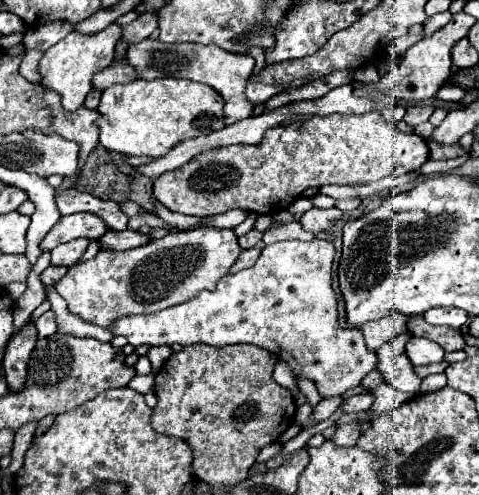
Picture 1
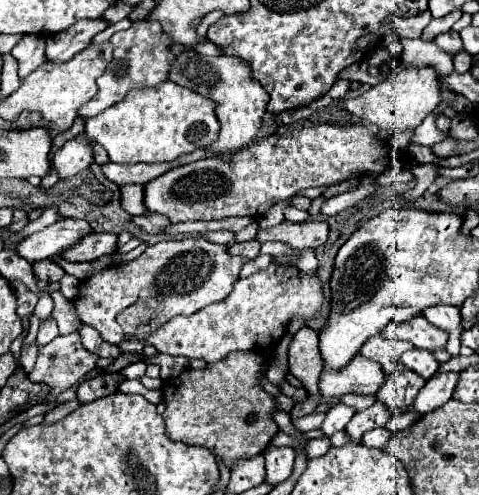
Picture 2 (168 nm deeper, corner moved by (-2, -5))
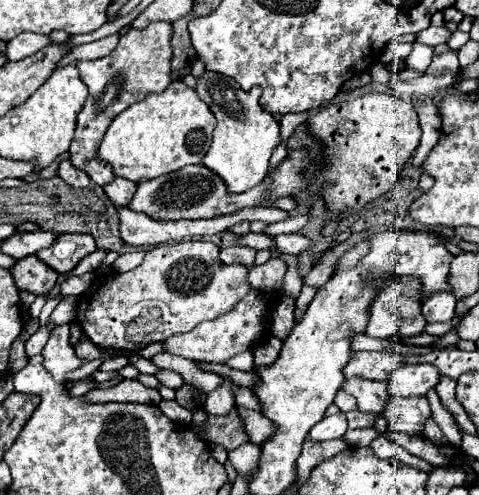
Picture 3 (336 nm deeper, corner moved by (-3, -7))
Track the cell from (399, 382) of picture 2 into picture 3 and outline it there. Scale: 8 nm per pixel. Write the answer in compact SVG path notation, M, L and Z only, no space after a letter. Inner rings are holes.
M391 398L383 416L391 432L423 436L425 422L431 418L431 406L427 398Z

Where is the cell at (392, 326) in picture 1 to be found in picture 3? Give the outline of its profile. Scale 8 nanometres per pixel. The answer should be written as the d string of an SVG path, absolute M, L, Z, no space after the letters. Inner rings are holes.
M355 352L349 364L343 368L345 378L365 380L389 380L391 372L399 366L399 356L387 352Z

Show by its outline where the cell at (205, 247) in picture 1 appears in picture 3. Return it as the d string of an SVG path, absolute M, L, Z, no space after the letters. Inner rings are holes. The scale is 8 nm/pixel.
M175 242L149 250L143 264L131 272L97 280L81 296L79 316L83 318L77 320L93 344L137 352L151 342L163 342L169 336L193 330L205 320L215 320L249 290L247 268L221 264L219 248L213 242Z

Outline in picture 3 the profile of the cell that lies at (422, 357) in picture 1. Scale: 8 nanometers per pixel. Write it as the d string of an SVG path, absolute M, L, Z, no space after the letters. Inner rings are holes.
M433 364L399 366L389 378L389 396L427 396L439 384L439 370Z

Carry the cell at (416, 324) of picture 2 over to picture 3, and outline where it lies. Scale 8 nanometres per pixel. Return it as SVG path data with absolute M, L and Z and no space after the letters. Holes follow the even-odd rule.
M403 276L403 280L395 280L391 286L387 286L383 292L375 296L375 300L369 306L369 324L365 328L365 334L371 338L389 338L393 334L401 336L417 336L425 328L423 314L419 312L419 280L411 280L411 276Z

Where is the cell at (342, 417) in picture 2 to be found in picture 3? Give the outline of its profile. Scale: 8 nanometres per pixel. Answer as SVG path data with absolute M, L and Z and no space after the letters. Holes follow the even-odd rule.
M339 412L339 414L333 414L333 416L325 416L323 420L319 420L311 432L309 432L309 438L315 440L315 442L325 442L325 440L335 440L335 438L341 438L343 434L347 432L347 420L345 420L345 414Z

